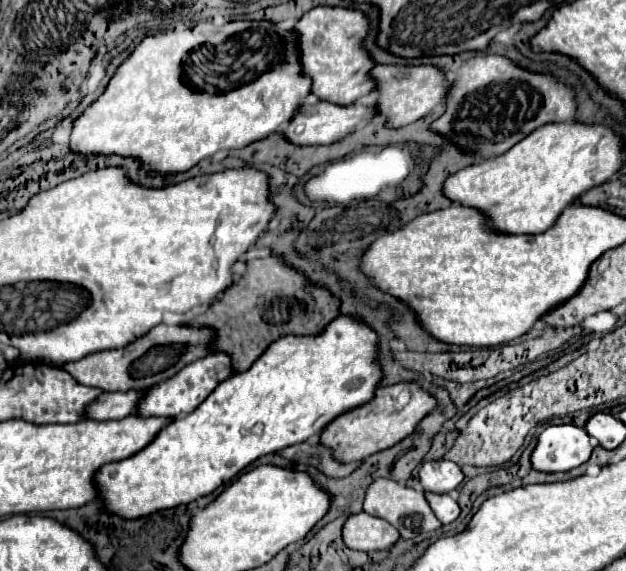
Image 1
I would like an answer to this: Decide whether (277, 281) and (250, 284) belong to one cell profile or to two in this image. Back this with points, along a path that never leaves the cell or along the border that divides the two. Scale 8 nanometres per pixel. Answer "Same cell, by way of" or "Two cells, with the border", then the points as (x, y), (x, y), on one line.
Same cell, by way of (265, 288)

